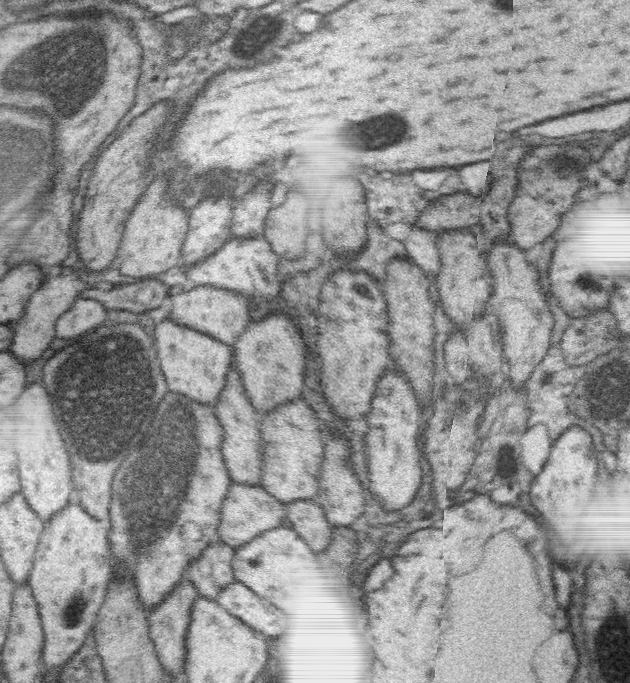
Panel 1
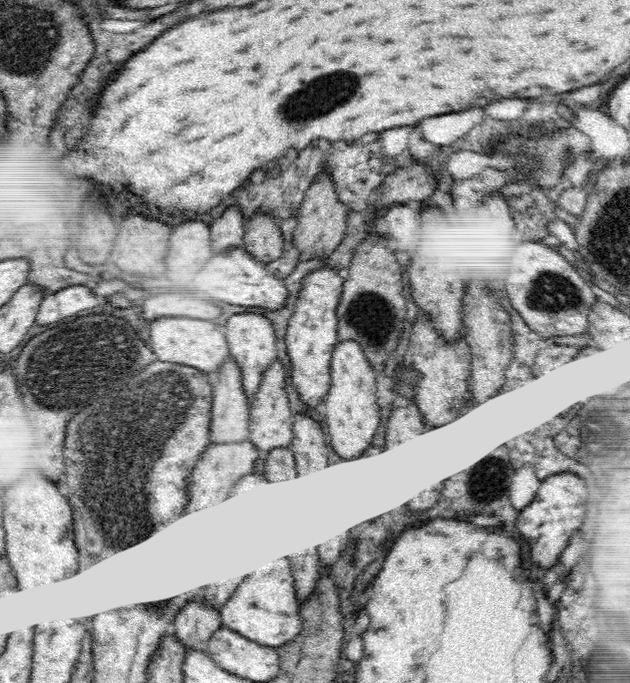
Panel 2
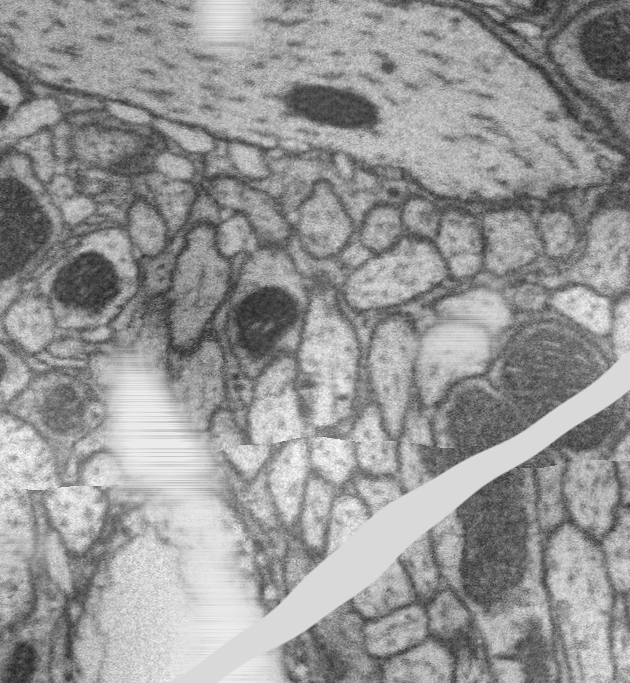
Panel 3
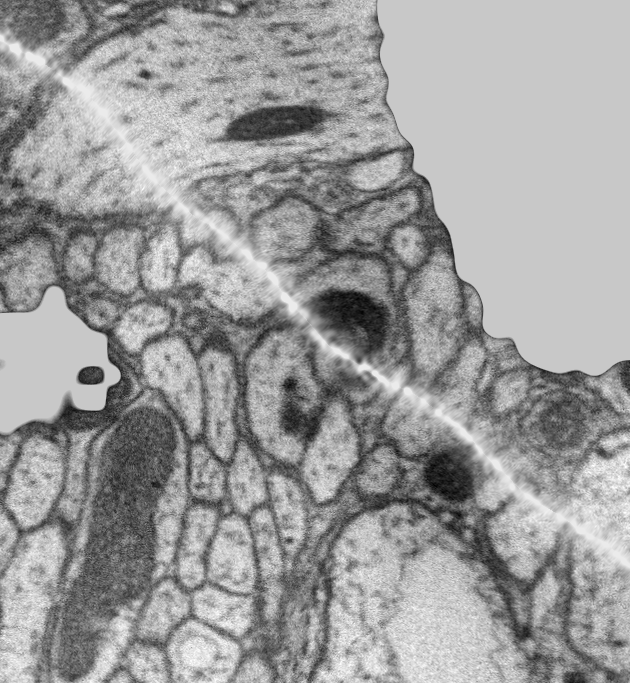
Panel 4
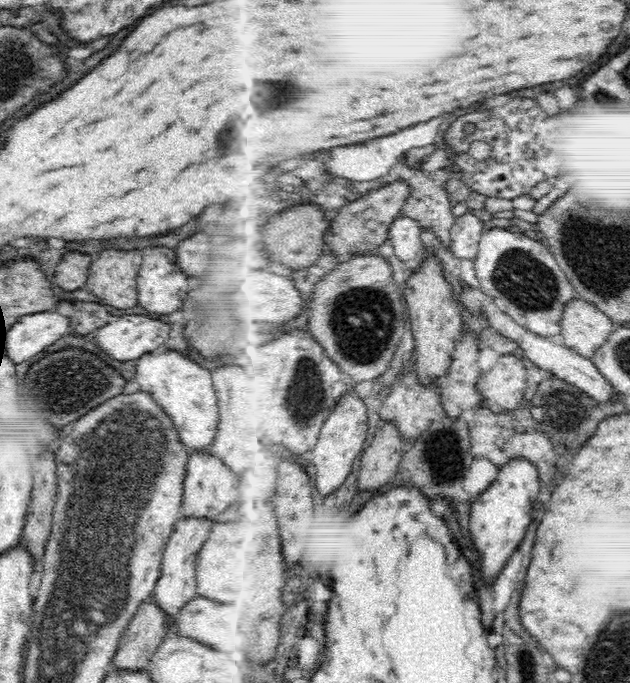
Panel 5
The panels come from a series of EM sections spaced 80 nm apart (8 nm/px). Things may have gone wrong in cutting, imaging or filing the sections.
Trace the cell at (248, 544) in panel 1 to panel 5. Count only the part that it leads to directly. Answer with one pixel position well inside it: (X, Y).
(226, 561)

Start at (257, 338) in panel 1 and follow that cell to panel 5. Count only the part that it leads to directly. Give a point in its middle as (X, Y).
(236, 446)

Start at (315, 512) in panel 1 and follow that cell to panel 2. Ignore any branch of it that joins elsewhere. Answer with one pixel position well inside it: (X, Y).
(278, 470)

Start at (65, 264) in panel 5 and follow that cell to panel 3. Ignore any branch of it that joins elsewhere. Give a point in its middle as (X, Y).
(559, 230)

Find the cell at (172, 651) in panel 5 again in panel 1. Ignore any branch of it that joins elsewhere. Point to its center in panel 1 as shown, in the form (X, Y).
(223, 655)

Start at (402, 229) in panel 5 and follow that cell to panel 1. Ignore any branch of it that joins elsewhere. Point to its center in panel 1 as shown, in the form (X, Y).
(420, 247)

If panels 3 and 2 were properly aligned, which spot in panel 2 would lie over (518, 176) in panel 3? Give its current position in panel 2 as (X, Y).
(123, 184)

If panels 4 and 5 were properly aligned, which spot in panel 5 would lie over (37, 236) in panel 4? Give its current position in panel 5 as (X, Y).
(36, 252)

